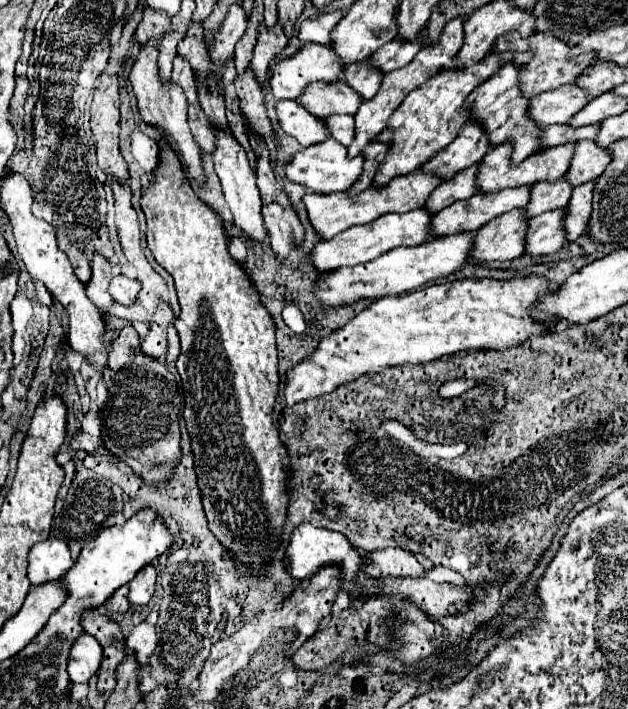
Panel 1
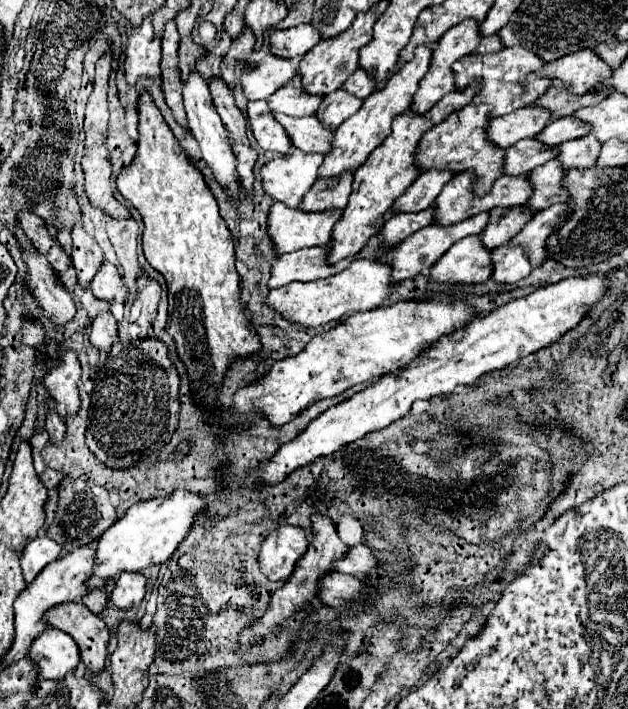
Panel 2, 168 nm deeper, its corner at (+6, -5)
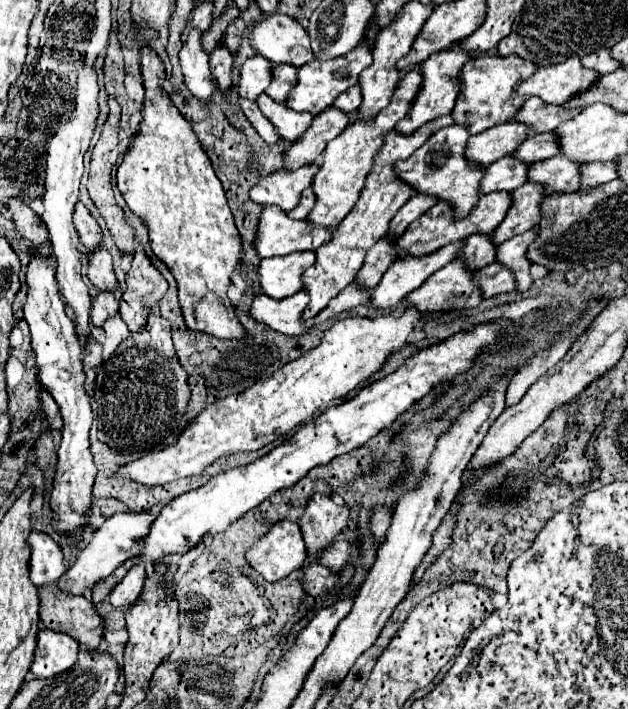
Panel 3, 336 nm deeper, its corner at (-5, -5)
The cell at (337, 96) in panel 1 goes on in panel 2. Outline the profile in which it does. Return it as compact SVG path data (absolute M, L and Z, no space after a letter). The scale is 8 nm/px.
M295 74L291 78L291 82L281 86L267 100L267 104L273 112L291 114L291 116L305 116L305 114L315 114L317 106L321 104L321 98L305 98L305 94L301 94L301 78L297 78L297 74Z

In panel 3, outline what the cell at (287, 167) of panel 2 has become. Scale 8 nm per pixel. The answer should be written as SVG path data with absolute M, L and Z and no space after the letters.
M302 166L300 170L278 170L268 176L264 176L252 190L250 198L254 202L260 202L264 206L276 204L284 212L298 206L302 192L312 186L312 176L316 176L316 170L320 166Z

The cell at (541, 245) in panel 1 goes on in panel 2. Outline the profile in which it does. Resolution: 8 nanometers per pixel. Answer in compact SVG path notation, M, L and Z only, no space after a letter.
M499 246L491 252L491 262L493 262L493 274L491 280L497 284L515 284L523 278L529 276L529 262L517 250L515 246Z

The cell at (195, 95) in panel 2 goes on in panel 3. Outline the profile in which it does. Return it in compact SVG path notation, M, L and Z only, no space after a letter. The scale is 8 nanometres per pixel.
M190 32L186 44L180 50L180 66L186 88L200 98L204 106L210 106L214 92L214 78L208 68L208 54L200 46L200 34Z

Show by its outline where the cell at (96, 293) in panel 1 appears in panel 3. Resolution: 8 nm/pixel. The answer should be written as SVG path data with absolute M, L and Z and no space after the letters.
M78 202L74 210L74 226L80 234L80 242L86 248L86 254L92 254L92 250L96 250L96 246L102 244L102 230L96 218L88 212L88 208L82 202Z

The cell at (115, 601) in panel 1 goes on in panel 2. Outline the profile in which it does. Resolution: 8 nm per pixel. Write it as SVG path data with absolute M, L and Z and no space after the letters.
M109 580L109 582L107 582L105 586L101 586L101 588L93 588L93 590L83 598L83 604L85 604L91 612L99 614L99 612L105 608L107 600L109 600L111 588L113 588L113 580Z

